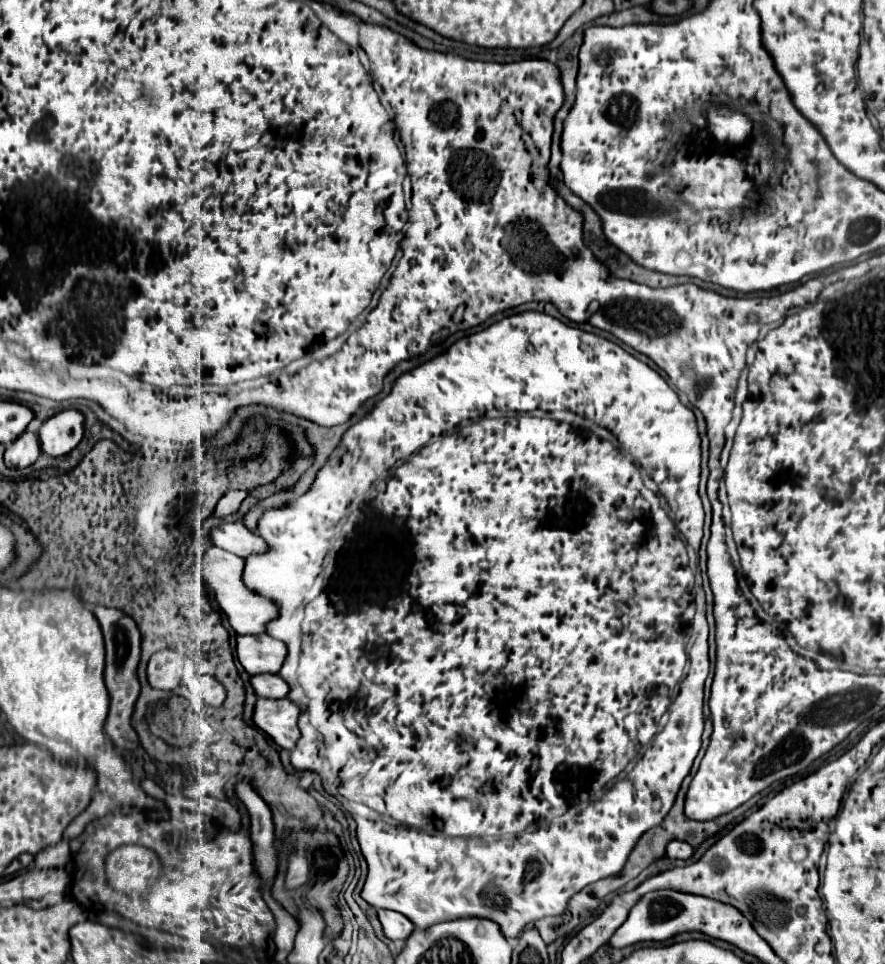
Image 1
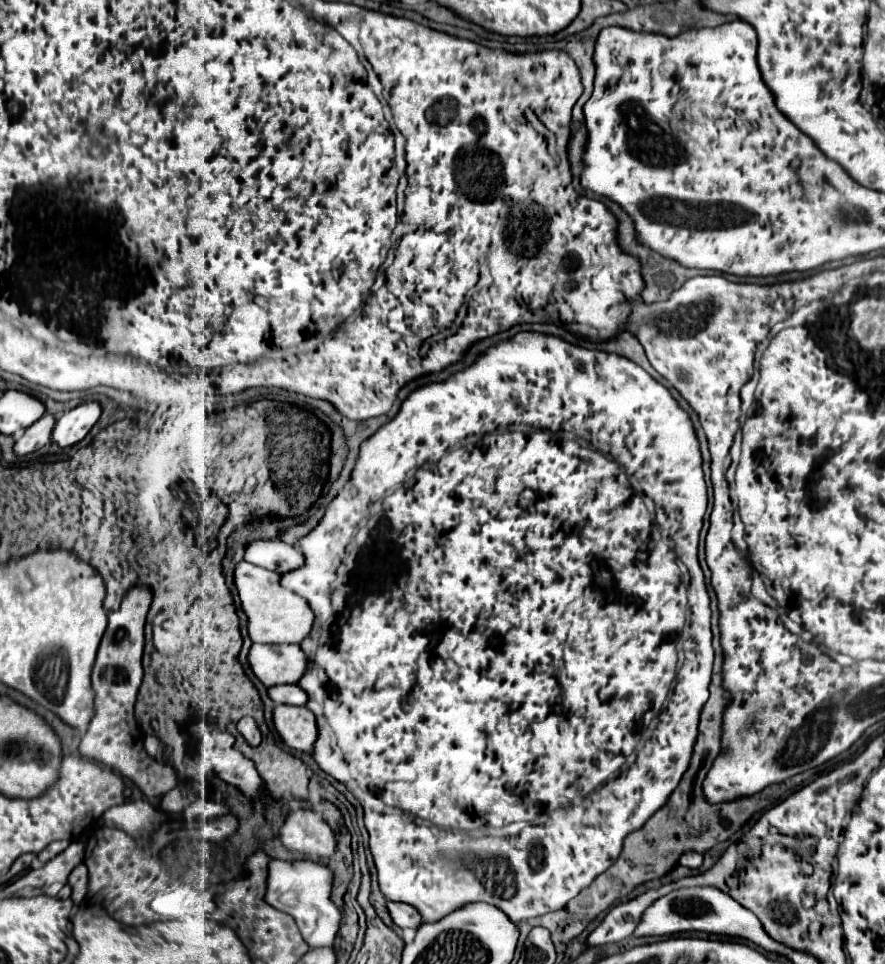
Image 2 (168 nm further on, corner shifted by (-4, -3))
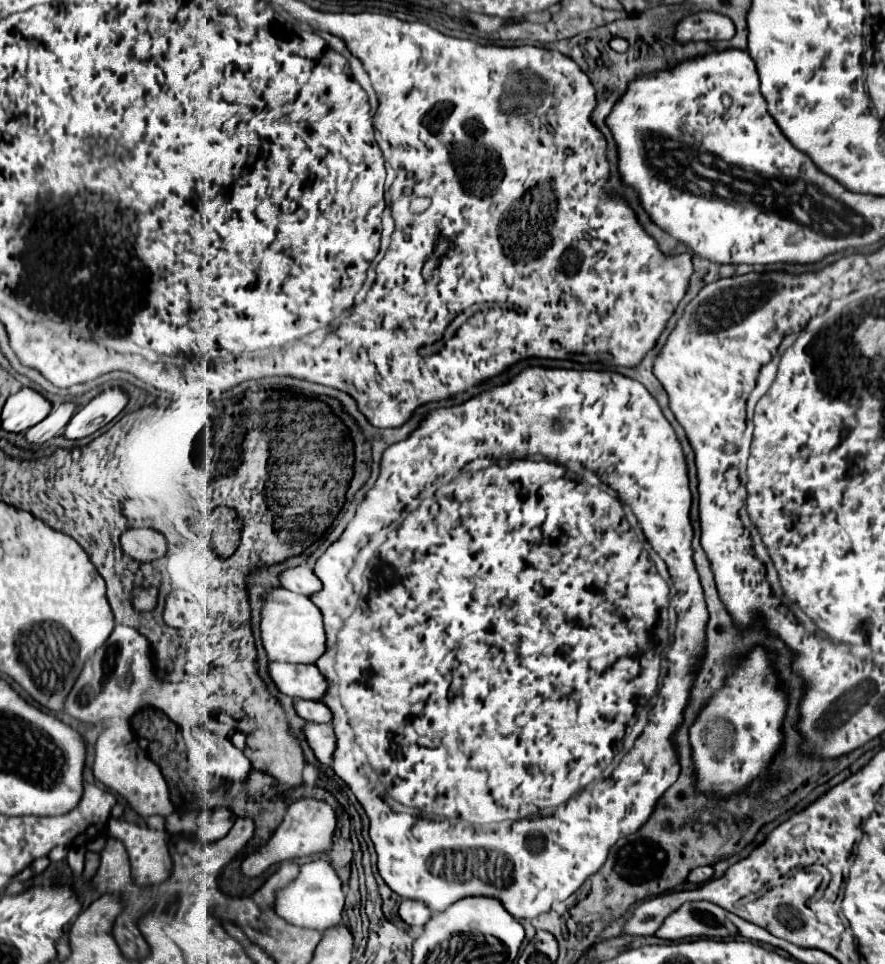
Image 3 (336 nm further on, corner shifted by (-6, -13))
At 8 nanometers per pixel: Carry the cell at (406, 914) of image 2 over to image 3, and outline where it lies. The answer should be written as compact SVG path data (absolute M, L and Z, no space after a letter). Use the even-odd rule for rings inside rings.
M402 900L402 904L400 904L400 916L402 916L402 920L404 920L406 924L424 926L424 924L430 920L432 912L430 912L430 908L426 908L426 904L422 904L420 900L418 900L418 902L416 902L416 900Z

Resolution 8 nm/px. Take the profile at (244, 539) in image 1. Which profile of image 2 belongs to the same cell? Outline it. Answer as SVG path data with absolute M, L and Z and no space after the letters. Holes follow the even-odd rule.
M252 540L244 548L244 560L278 574L294 570L304 562L298 548L280 540Z

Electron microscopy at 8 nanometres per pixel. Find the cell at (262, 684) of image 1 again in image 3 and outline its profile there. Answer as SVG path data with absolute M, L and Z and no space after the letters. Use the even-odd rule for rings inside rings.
M298 700L294 702L294 708L300 718L308 722L318 722L318 724L330 724L332 722L332 712L324 702L312 702L312 700Z

